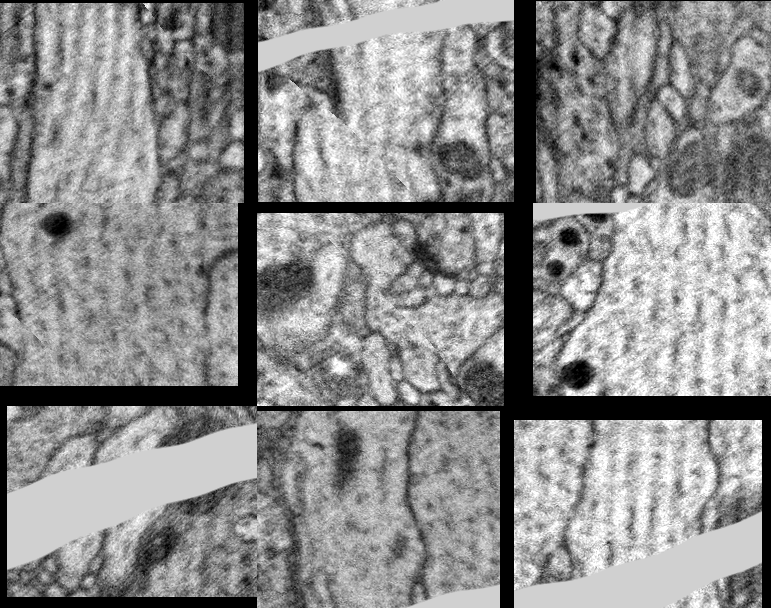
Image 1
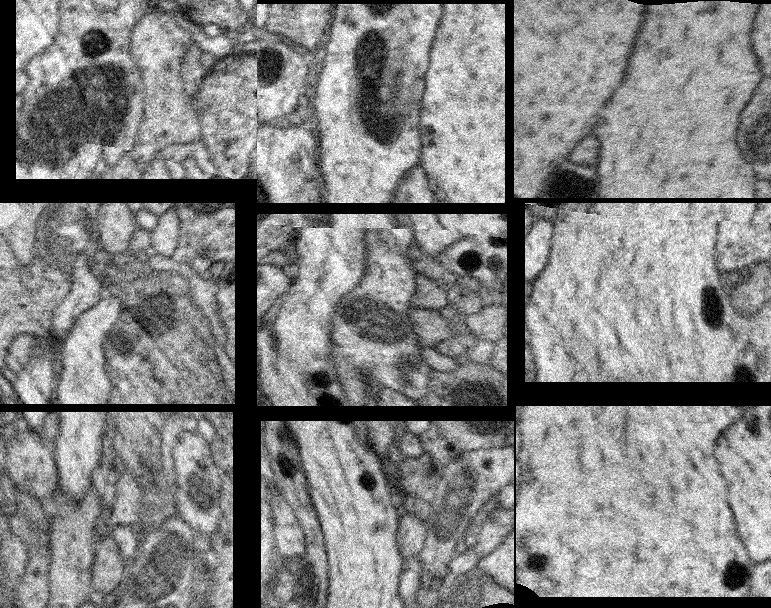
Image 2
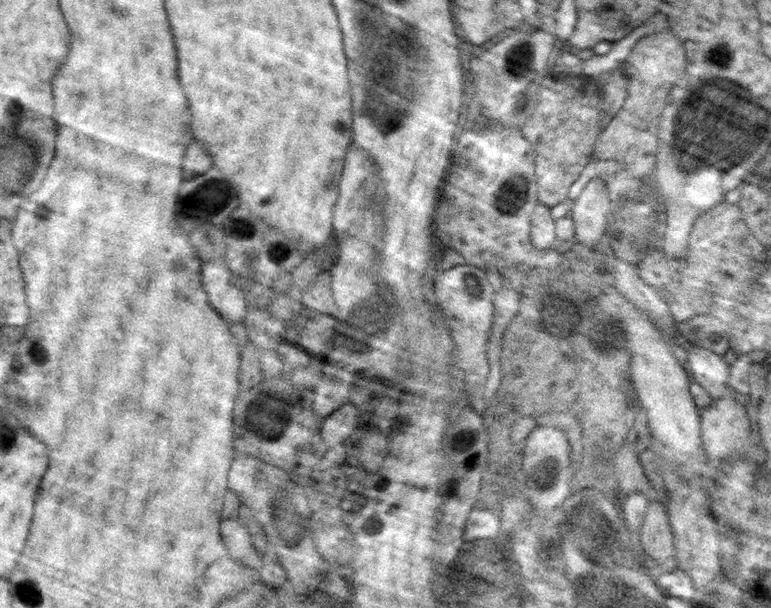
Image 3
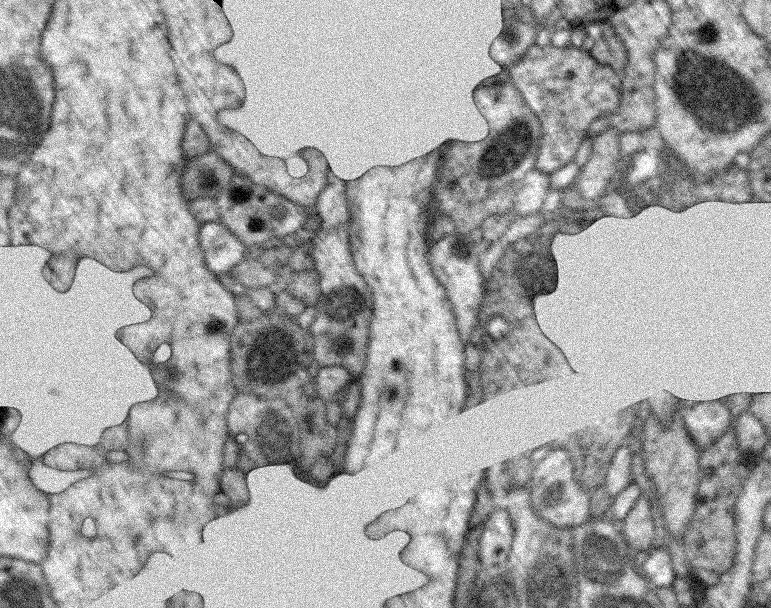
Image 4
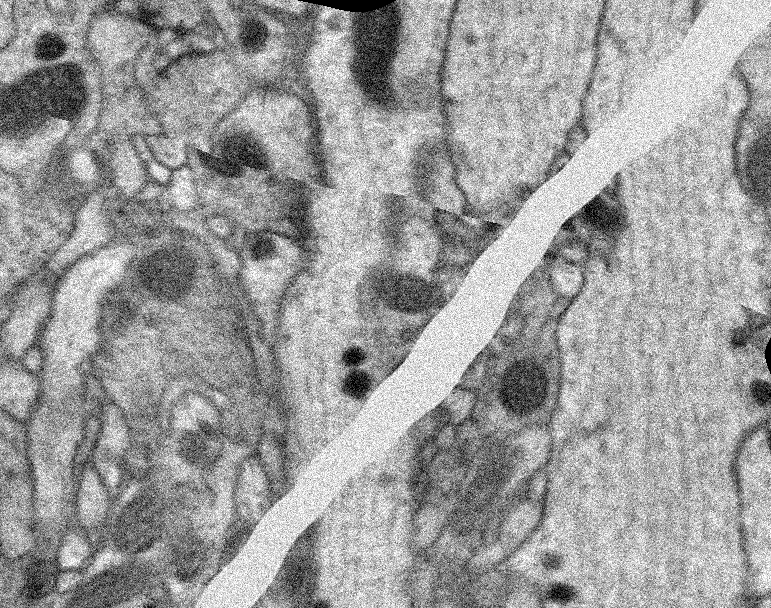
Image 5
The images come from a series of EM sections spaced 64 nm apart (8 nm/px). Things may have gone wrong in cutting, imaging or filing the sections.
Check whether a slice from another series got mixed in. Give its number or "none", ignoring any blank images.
none

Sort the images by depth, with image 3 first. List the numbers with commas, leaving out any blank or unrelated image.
3, 2, 5, 4, 1

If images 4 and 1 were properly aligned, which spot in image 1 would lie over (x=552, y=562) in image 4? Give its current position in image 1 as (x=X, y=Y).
(x=746, y=160)

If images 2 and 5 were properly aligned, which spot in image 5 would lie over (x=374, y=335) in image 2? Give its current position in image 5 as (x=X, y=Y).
(x=402, y=304)

